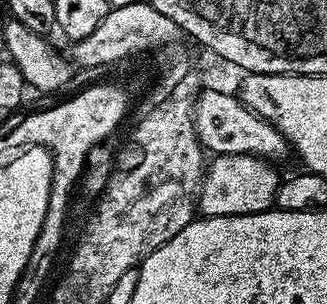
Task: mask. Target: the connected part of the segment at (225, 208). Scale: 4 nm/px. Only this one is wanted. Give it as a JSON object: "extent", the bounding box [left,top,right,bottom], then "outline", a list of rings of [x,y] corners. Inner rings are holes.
{"extent":[198,154,282,218],"outline":[[[218,154],[207,163],[204,177],[200,179],[198,210],[205,218],[214,216],[238,216],[239,214],[260,214],[273,209],[276,193],[282,181],[282,174],[275,170],[273,163],[257,154]]]}

